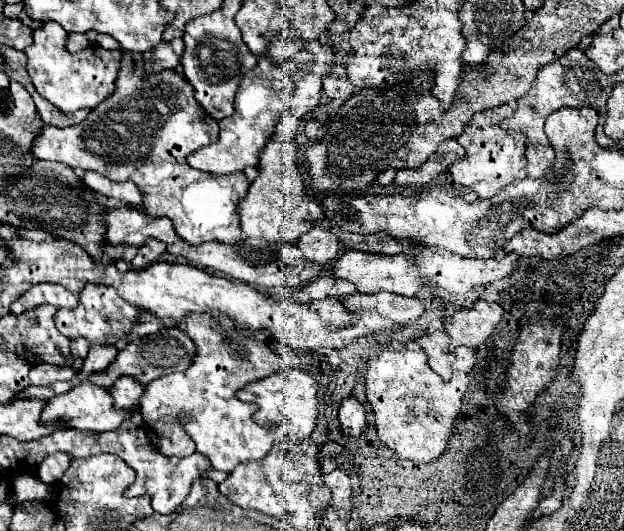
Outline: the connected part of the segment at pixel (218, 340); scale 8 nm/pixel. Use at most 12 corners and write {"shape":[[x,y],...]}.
{"shape":[[165,319],[197,345],[151,381],[147,425],[173,419],[213,469],[263,459],[273,433],[237,391],[287,369],[229,321]]}

